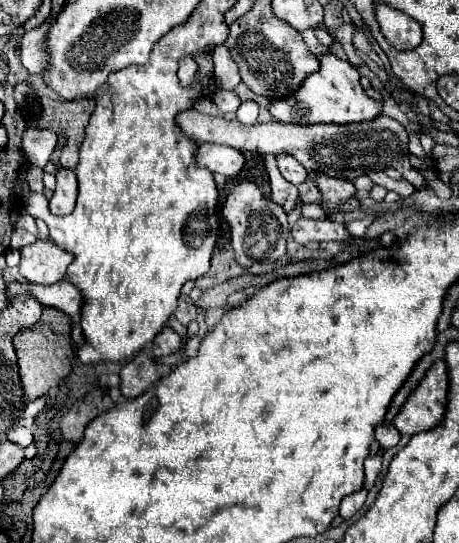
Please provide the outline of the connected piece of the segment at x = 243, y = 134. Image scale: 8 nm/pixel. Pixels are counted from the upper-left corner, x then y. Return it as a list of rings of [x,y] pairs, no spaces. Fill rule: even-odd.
[[[185,110],[177,116],[179,128],[195,138],[199,144],[215,142],[227,144],[237,150],[249,150],[259,154],[289,154],[303,164],[309,172],[325,172],[331,178],[355,180],[369,170],[385,170],[393,166],[401,172],[405,180],[413,180],[415,186],[415,168],[409,162],[407,150],[407,132],[405,128],[389,116],[379,116],[371,122],[359,124],[287,124],[287,122],[257,122],[253,126],[243,126],[239,120],[225,120],[205,116],[197,110]]]

